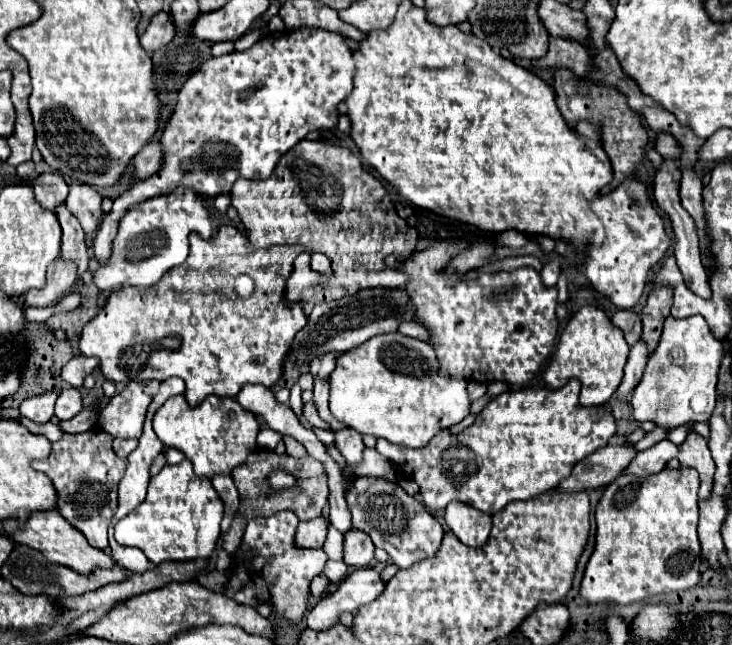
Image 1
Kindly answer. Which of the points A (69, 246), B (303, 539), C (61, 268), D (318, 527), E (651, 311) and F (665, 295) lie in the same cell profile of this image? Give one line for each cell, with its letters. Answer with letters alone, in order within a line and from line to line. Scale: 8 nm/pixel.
A
B D
C
E F

